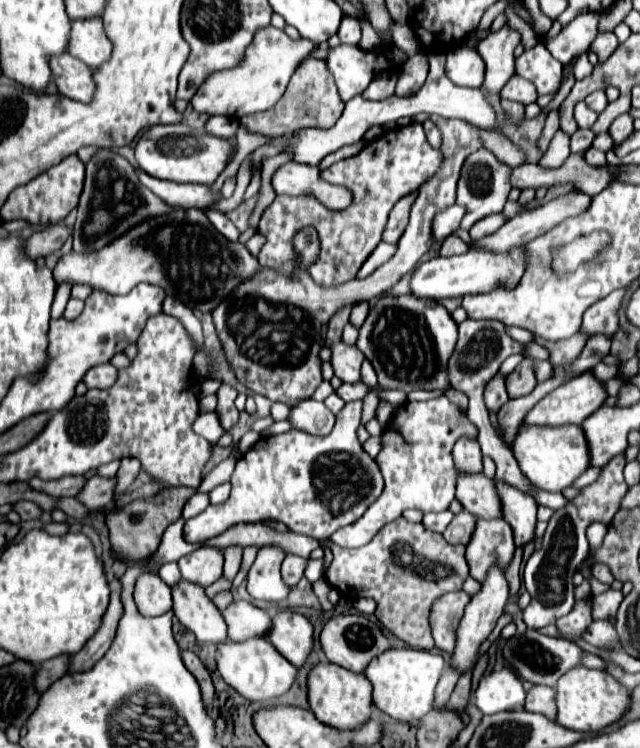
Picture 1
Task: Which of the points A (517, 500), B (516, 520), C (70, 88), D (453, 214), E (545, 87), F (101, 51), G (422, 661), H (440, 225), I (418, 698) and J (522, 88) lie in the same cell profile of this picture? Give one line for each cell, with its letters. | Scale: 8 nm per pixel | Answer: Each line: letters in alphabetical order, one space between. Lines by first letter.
A B
C
D H
E
F
G I
J

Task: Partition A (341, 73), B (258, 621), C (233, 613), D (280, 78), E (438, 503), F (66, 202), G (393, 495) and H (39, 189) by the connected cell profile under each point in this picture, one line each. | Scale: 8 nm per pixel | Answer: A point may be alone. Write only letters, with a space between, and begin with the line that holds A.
A
B C
D
E G
F H

